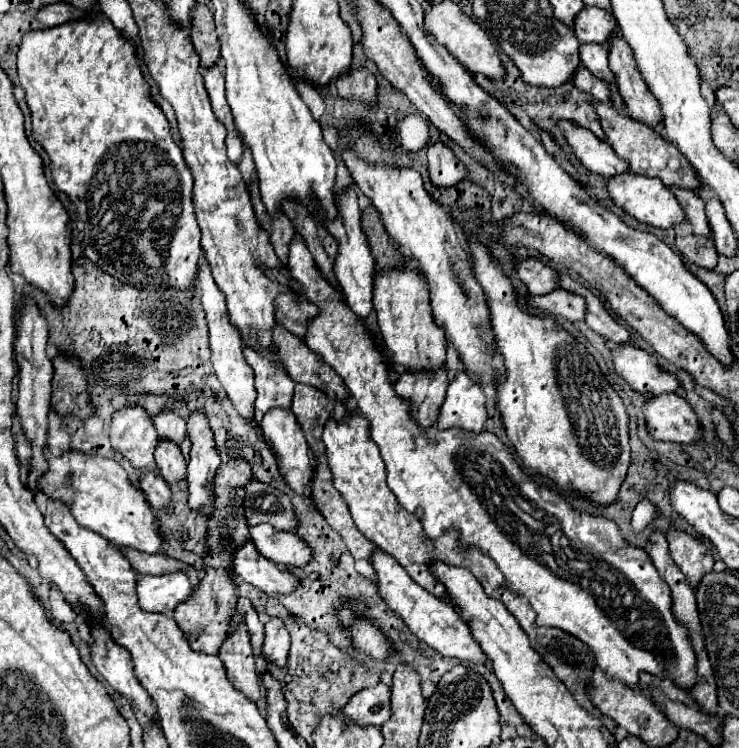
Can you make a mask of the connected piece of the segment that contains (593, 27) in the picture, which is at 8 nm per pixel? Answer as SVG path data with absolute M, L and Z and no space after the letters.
M586 6L584 12L580 12L580 16L576 16L574 32L582 44L596 42L596 44L608 46L610 38L616 34L616 30L610 30L610 26L618 26L612 12Z

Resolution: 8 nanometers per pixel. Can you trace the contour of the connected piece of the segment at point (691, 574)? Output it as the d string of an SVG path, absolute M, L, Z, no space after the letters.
M678 530L668 532L668 544L670 544L672 560L682 570L688 584L696 590L700 580L708 572L712 572L712 566L714 566L712 554L706 550L706 546L700 540Z

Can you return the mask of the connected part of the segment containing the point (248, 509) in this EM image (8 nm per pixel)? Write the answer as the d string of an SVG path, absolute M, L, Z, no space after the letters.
M254 478L244 486L244 492L244 514L248 526L262 522L274 526L276 530L292 530L296 526L290 498L284 492Z

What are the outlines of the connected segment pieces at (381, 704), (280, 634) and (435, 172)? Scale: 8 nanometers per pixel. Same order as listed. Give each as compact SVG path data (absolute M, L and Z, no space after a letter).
M376 684L354 694L342 708L346 724L380 726L390 716L390 686Z
M270 618L266 622L266 638L264 638L262 656L272 664L284 666L288 648L290 648L290 636L284 622L280 618Z
M438 142L428 148L428 176L434 186L450 188L466 176L466 168L450 148Z

